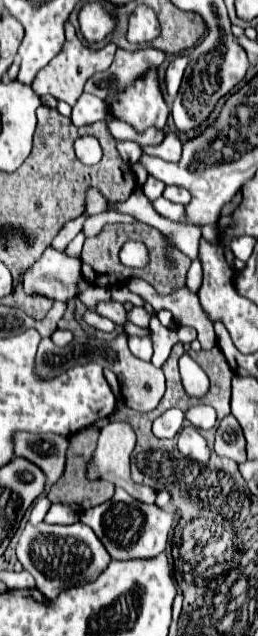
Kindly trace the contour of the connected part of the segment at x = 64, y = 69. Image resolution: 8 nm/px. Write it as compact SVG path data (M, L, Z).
M65 22L65 36L67 36L67 42L65 42L61 54L59 54L53 62L49 62L49 66L45 66L45 68L35 76L31 88L33 88L33 92L39 94L39 96L51 94L51 96L55 96L57 100L63 100L63 102L67 102L69 106L73 106L73 102L77 102L77 98L83 94L85 82L87 82L93 74L103 72L103 70L107 70L107 68L111 66L117 46L115 46L113 42L107 42L103 48L97 48L97 50L85 46L85 44L77 38L77 32L75 32L75 28L73 28L71 22Z

